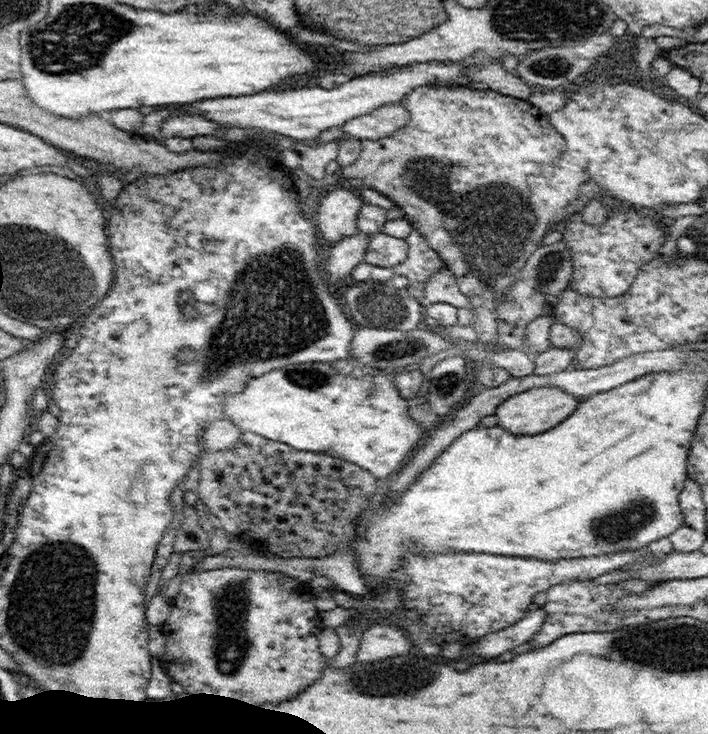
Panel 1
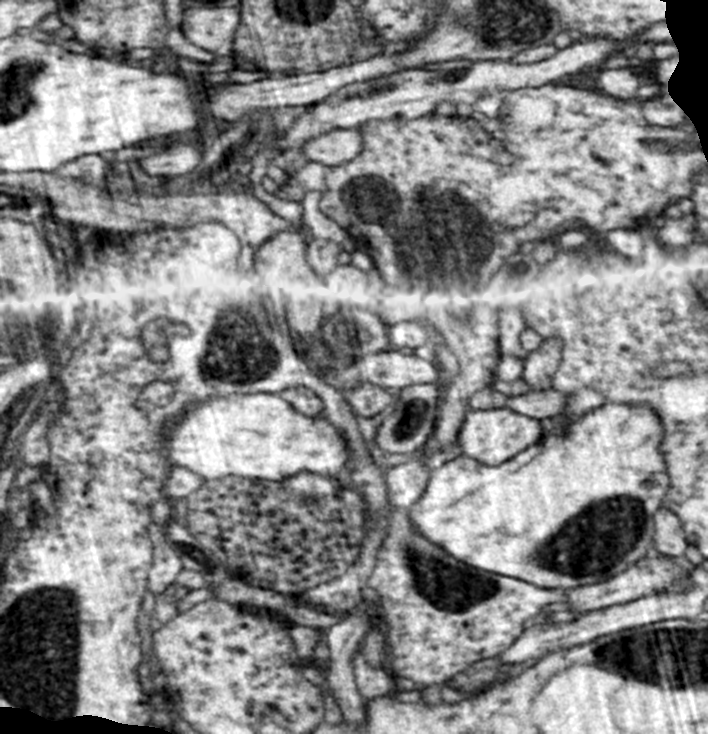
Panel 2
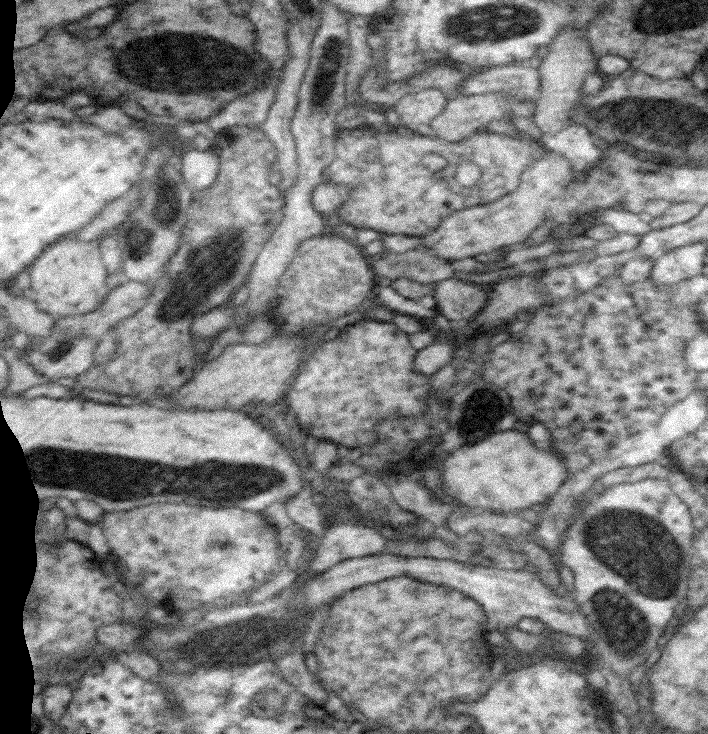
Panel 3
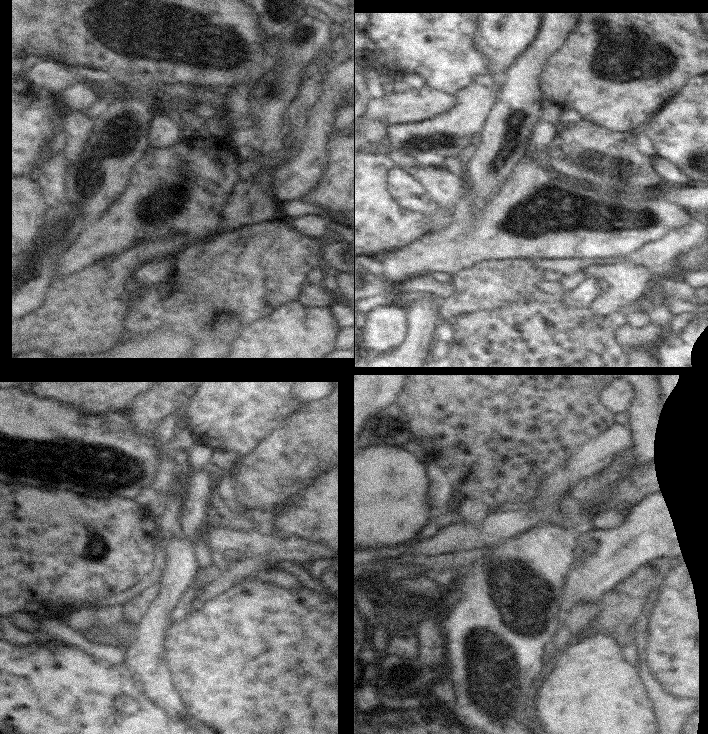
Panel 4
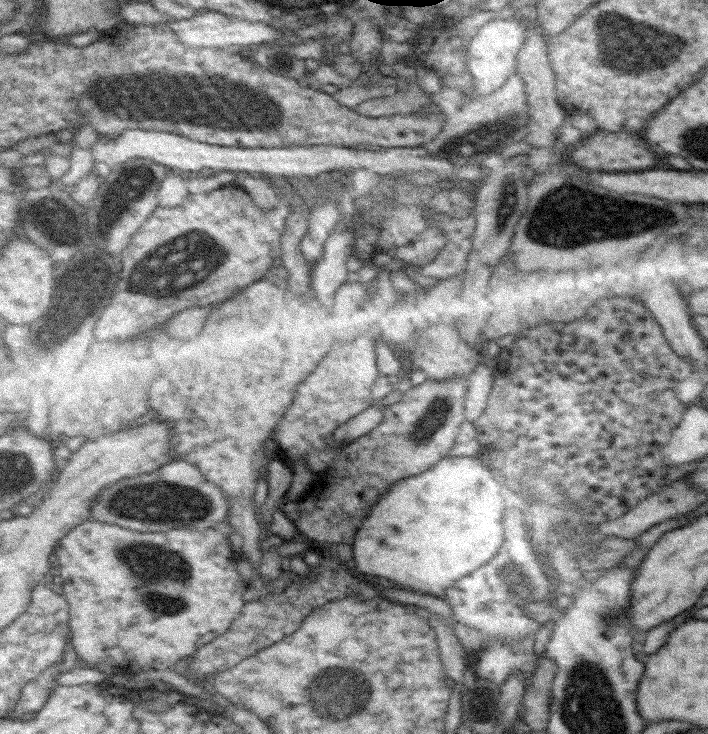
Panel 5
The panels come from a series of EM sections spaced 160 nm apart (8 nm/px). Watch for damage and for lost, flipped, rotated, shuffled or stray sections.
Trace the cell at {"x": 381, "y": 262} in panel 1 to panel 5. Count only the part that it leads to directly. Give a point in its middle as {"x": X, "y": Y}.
{"x": 441, "y": 352}

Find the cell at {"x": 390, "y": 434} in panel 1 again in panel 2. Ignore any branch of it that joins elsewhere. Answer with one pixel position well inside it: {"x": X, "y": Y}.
{"x": 260, "y": 436}

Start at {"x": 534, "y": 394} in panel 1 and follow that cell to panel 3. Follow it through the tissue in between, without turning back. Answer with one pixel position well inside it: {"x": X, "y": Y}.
{"x": 507, "y": 472}

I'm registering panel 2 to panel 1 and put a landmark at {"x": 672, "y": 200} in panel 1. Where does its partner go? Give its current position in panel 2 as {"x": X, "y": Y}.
{"x": 620, "y": 210}

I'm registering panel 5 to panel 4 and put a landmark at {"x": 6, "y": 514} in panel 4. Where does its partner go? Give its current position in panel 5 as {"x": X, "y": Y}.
{"x": 89, "y": 561}

